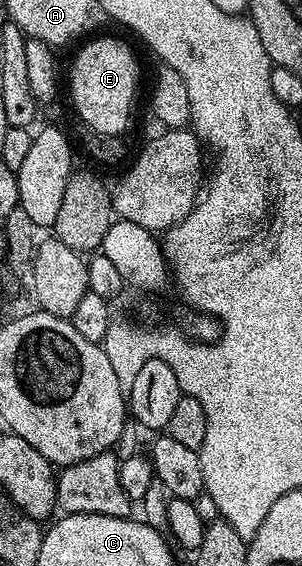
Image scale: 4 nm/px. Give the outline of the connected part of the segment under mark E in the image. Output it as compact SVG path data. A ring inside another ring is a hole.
M94 38L79 48L70 66L70 98L89 129L98 134L125 135L137 94L138 58L128 43L118 38Z

